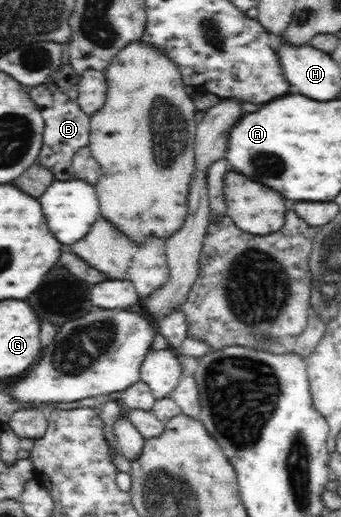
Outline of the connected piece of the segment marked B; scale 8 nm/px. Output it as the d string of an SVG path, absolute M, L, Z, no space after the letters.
M71 62L63 64L62 68L49 78L49 81L27 89L45 121L43 146L36 162L45 169L49 169L55 179L68 181L74 178L72 162L77 150L89 145L91 119L90 115L85 114L79 106L78 82L80 79L77 79Z

